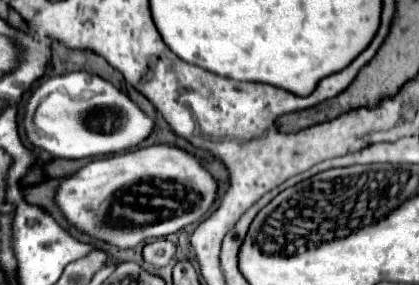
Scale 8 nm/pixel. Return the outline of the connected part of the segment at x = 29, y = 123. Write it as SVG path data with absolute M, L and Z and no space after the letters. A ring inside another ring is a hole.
M70 72L52 76L34 90L26 106L24 128L34 146L56 158L90 158L138 146L152 134L154 120L108 80L88 72Z

